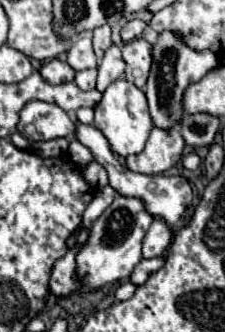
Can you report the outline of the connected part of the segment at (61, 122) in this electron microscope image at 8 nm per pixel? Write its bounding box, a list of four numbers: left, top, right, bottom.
[18,100,74,142]

